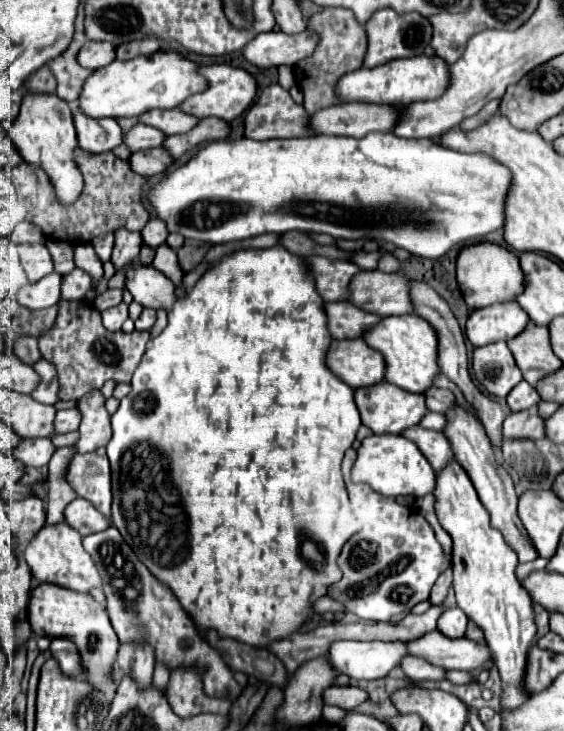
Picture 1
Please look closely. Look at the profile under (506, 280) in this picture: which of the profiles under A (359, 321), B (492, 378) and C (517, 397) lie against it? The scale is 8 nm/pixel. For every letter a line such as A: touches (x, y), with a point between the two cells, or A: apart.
A: apart
B: apart
C: apart

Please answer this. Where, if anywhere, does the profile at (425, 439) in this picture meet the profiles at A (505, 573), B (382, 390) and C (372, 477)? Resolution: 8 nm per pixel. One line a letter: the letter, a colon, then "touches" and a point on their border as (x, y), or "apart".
A: touches (445, 464)
B: touches (409, 428)
C: touches (420, 452)

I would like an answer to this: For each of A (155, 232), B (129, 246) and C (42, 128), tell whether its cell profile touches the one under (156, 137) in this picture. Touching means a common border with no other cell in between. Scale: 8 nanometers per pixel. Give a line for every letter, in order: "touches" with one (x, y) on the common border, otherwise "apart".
A: apart
B: apart
C: apart

